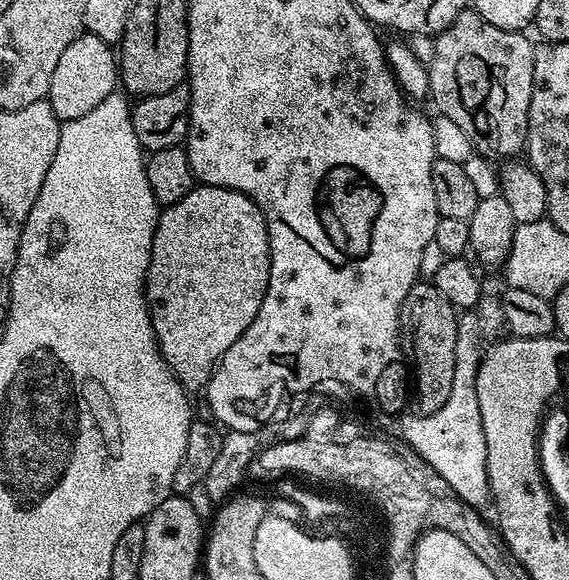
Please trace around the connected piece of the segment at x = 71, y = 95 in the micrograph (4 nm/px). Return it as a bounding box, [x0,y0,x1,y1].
[49,32,118,120]

